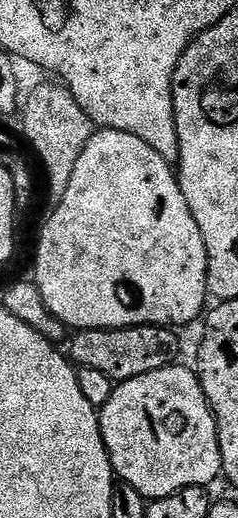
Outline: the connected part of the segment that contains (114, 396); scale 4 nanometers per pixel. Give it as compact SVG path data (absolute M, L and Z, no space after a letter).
M174 365L172 367L164 367L163 369L155 369L155 373L143 373L143 377L131 377L131 381L123 381L122 383L116 384L111 393L111 401L107 401L107 405L99 408L101 432L103 433L105 448L109 454L109 460L113 466L114 476L116 476L121 483L131 485L131 489L139 489L139 493L146 501L162 499L188 487L208 488L210 486L209 483L213 483L216 479L220 480L222 478L219 433L217 432L217 422L213 416L213 411L209 408L209 402L203 393L201 381L197 377L196 370L189 368L188 371L187 368L181 366L182 365Z

